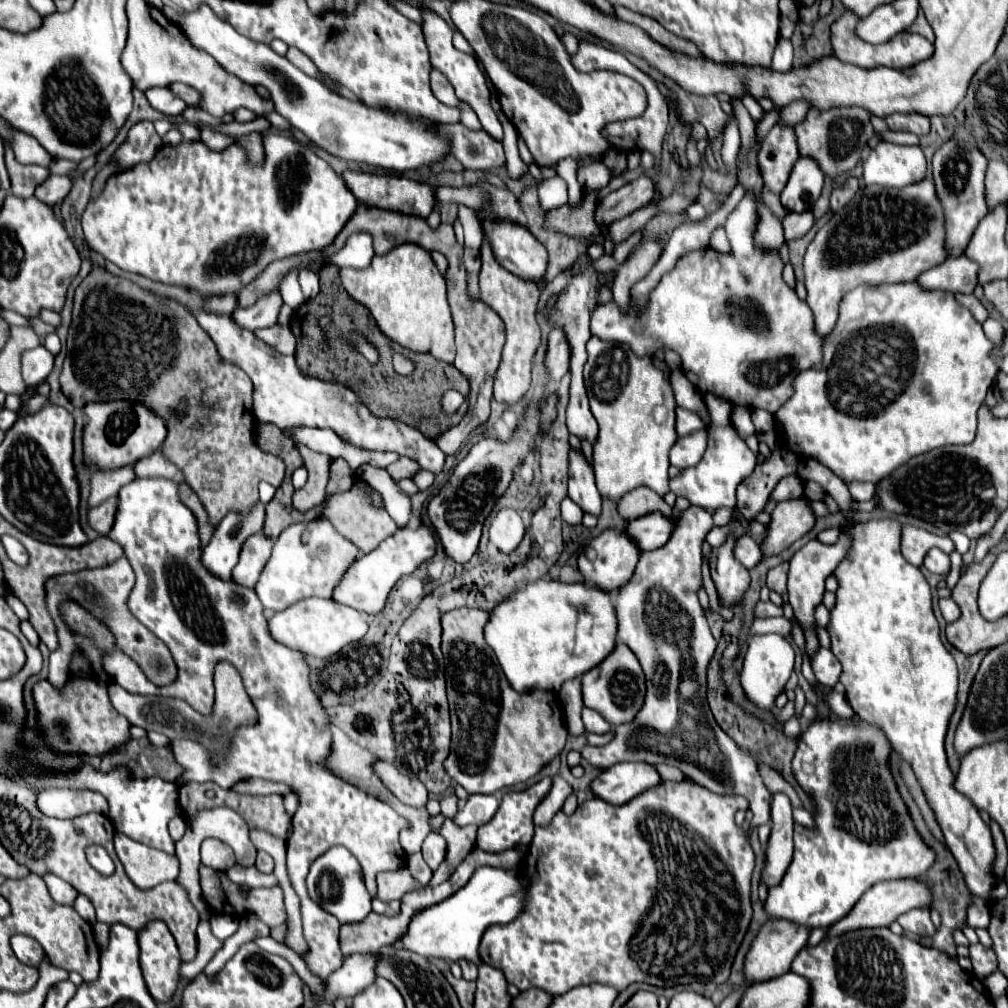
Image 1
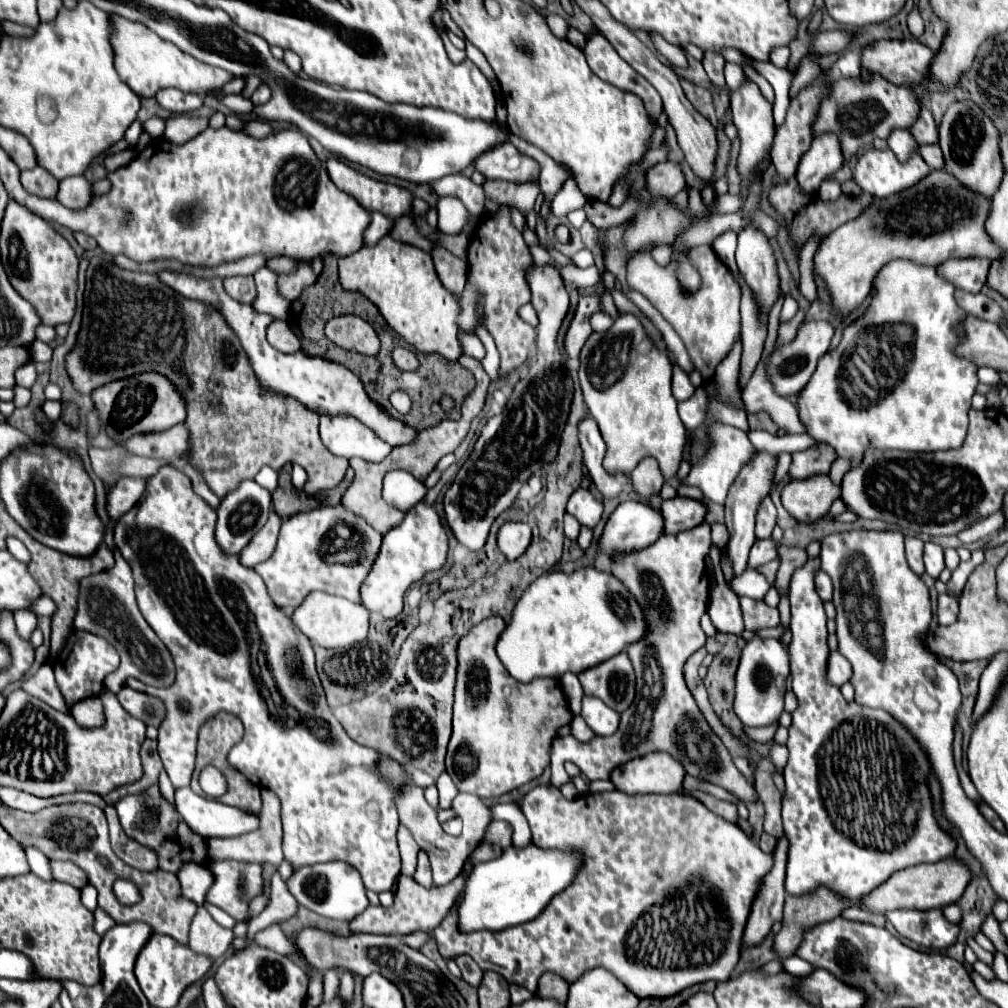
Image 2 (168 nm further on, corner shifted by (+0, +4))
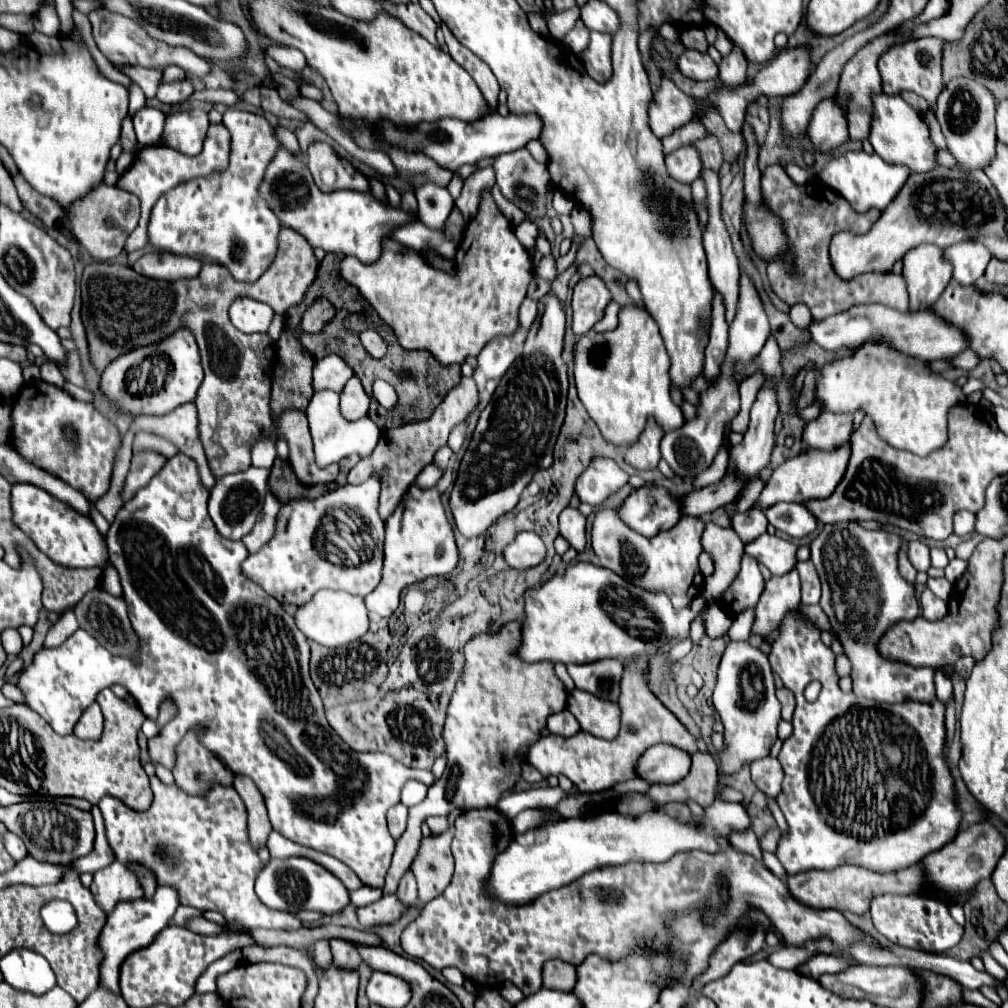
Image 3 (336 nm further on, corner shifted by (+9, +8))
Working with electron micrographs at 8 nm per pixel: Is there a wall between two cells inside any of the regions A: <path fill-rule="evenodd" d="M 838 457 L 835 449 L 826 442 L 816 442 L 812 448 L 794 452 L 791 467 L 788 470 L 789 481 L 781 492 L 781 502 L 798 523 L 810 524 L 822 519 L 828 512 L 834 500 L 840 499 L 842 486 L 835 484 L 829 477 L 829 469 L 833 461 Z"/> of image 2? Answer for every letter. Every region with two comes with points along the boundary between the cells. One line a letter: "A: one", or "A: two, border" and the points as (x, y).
A: two, border (827, 474), (812, 473), (806, 477), (790, 479)

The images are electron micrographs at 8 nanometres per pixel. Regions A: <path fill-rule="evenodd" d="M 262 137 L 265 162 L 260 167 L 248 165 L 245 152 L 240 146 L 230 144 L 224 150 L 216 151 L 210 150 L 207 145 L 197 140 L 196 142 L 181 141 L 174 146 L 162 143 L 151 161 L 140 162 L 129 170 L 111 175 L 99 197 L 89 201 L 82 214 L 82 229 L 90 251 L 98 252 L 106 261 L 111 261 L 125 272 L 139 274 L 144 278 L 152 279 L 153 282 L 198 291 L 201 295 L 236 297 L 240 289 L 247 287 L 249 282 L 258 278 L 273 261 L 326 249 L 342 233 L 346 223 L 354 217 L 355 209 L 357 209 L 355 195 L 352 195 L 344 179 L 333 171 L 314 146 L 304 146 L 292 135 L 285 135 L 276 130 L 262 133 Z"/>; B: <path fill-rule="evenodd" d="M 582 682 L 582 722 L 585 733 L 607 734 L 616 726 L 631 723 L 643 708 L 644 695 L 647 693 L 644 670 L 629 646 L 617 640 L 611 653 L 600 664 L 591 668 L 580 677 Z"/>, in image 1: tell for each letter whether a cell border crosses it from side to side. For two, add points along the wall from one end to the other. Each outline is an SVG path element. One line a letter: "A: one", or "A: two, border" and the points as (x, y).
A: one
B: two, border (584, 707), (594, 709), (613, 729)

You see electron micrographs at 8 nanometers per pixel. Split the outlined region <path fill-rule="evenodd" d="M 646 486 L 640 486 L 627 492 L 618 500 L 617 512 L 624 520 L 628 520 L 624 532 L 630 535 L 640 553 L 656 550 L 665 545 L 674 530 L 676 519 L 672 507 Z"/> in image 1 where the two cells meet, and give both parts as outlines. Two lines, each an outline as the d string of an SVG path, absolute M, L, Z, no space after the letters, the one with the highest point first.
M640 486L627 492L618 500L617 512L624 520L635 520L659 512L666 518L674 519L672 507L646 486Z
M659 512L627 521L624 532L630 535L640 553L656 550L665 545L674 530L676 519L669 519Z

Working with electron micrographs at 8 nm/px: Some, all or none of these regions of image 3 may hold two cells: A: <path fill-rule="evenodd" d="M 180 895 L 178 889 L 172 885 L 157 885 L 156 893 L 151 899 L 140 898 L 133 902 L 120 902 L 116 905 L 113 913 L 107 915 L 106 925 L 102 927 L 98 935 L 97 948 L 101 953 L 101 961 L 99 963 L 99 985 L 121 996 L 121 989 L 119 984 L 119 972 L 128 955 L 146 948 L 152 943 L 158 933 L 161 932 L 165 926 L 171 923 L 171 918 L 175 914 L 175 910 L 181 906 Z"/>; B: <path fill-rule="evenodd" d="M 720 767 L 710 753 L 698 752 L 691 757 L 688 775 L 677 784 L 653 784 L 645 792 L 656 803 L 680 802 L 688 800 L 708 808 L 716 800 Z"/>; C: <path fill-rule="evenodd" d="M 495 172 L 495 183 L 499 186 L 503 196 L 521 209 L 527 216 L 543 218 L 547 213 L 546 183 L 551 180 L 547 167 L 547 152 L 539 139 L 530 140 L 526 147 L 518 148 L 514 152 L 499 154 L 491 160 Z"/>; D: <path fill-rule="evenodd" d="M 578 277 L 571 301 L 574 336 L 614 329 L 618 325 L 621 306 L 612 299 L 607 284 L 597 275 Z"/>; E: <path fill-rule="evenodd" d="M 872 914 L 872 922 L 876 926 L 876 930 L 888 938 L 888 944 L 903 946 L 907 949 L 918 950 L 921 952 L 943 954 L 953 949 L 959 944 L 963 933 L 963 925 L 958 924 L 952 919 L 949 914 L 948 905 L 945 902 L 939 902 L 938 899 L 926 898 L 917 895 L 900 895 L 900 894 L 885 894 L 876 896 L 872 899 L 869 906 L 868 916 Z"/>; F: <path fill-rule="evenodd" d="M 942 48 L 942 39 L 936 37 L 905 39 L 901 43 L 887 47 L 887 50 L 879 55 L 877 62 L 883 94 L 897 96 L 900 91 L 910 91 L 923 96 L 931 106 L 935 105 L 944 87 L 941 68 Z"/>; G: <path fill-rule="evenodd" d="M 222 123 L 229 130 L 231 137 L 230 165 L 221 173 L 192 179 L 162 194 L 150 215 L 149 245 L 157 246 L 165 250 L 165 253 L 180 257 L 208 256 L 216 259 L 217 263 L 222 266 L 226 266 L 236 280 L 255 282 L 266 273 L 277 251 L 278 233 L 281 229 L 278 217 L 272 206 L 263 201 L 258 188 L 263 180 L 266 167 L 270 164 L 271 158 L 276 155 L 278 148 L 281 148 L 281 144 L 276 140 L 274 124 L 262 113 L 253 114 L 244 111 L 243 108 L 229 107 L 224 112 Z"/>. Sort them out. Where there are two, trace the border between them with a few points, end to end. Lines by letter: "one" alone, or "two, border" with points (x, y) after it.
A: one
B: one
C: two, border (525, 147), (537, 161), (546, 164)
D: two, border (611, 298), (605, 305), (603, 314), (593, 324), (593, 330)
E: one
F: one
G: one

